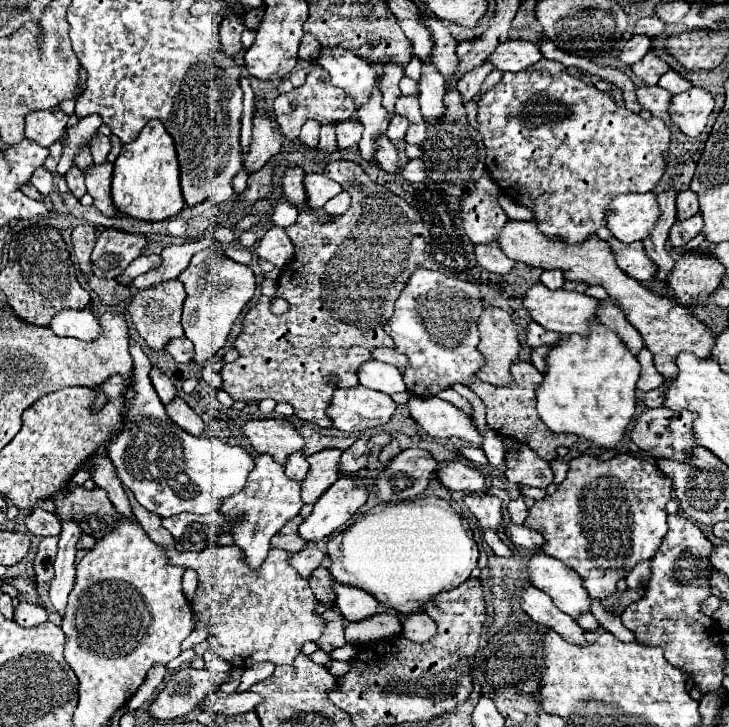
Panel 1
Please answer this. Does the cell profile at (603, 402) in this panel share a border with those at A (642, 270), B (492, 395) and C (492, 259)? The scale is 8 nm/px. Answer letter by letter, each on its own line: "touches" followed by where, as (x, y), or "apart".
A: apart
B: touches (541, 418)
C: apart

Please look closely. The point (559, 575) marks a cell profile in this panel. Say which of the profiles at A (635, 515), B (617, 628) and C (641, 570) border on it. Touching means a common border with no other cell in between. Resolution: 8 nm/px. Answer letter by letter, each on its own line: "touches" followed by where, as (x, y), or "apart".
A: touches (572, 569)
B: touches (590, 605)
C: apart

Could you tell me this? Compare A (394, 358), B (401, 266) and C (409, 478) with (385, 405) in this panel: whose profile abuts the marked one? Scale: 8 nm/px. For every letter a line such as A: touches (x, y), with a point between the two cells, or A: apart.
A: apart
B: touches (327, 408)
C: apart

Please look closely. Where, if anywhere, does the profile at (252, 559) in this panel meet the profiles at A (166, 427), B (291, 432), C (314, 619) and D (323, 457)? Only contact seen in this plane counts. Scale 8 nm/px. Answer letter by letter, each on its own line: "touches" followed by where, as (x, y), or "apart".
A: touches (243, 485)
B: touches (273, 458)
C: touches (246, 562)
D: touches (300, 493)

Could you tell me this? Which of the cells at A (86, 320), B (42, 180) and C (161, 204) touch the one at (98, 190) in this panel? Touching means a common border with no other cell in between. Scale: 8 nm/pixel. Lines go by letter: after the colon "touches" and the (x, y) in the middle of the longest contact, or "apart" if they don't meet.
A: apart
B: apart
C: touches (111, 191)

